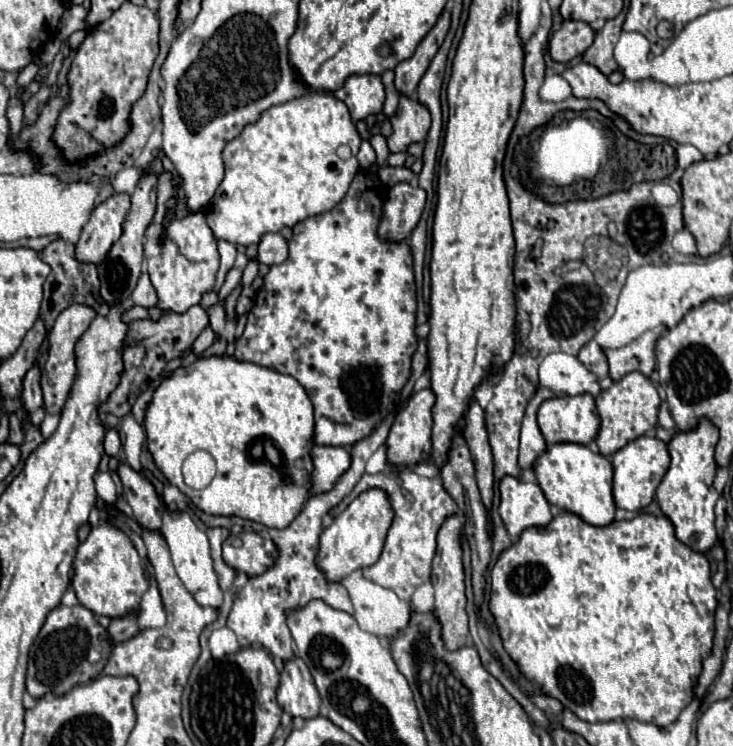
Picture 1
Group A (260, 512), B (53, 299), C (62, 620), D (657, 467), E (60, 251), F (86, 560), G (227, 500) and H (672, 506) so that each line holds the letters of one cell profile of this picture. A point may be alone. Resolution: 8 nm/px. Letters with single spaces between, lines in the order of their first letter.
A G
B E
C
D
F
H

